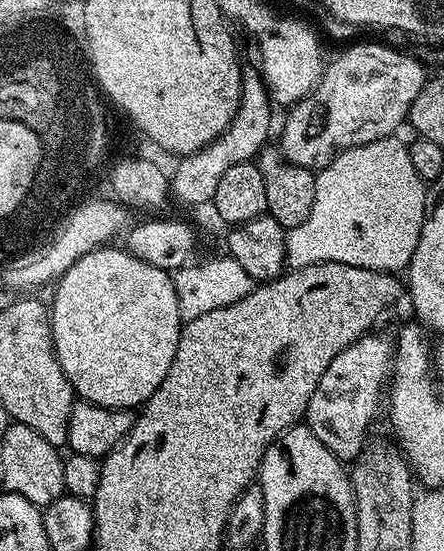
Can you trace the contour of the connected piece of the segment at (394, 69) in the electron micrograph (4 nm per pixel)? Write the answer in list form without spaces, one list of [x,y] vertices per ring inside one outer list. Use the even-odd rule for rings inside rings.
[[[353,45],[343,50],[330,65],[328,62],[324,66],[314,89],[286,112],[289,114],[281,125],[279,142],[281,156],[304,169],[320,171],[334,161],[339,153],[351,147],[394,136],[397,128],[406,124],[411,103],[415,103],[415,95],[423,91],[427,80],[426,66],[422,58],[417,57],[400,53],[389,45]]]

